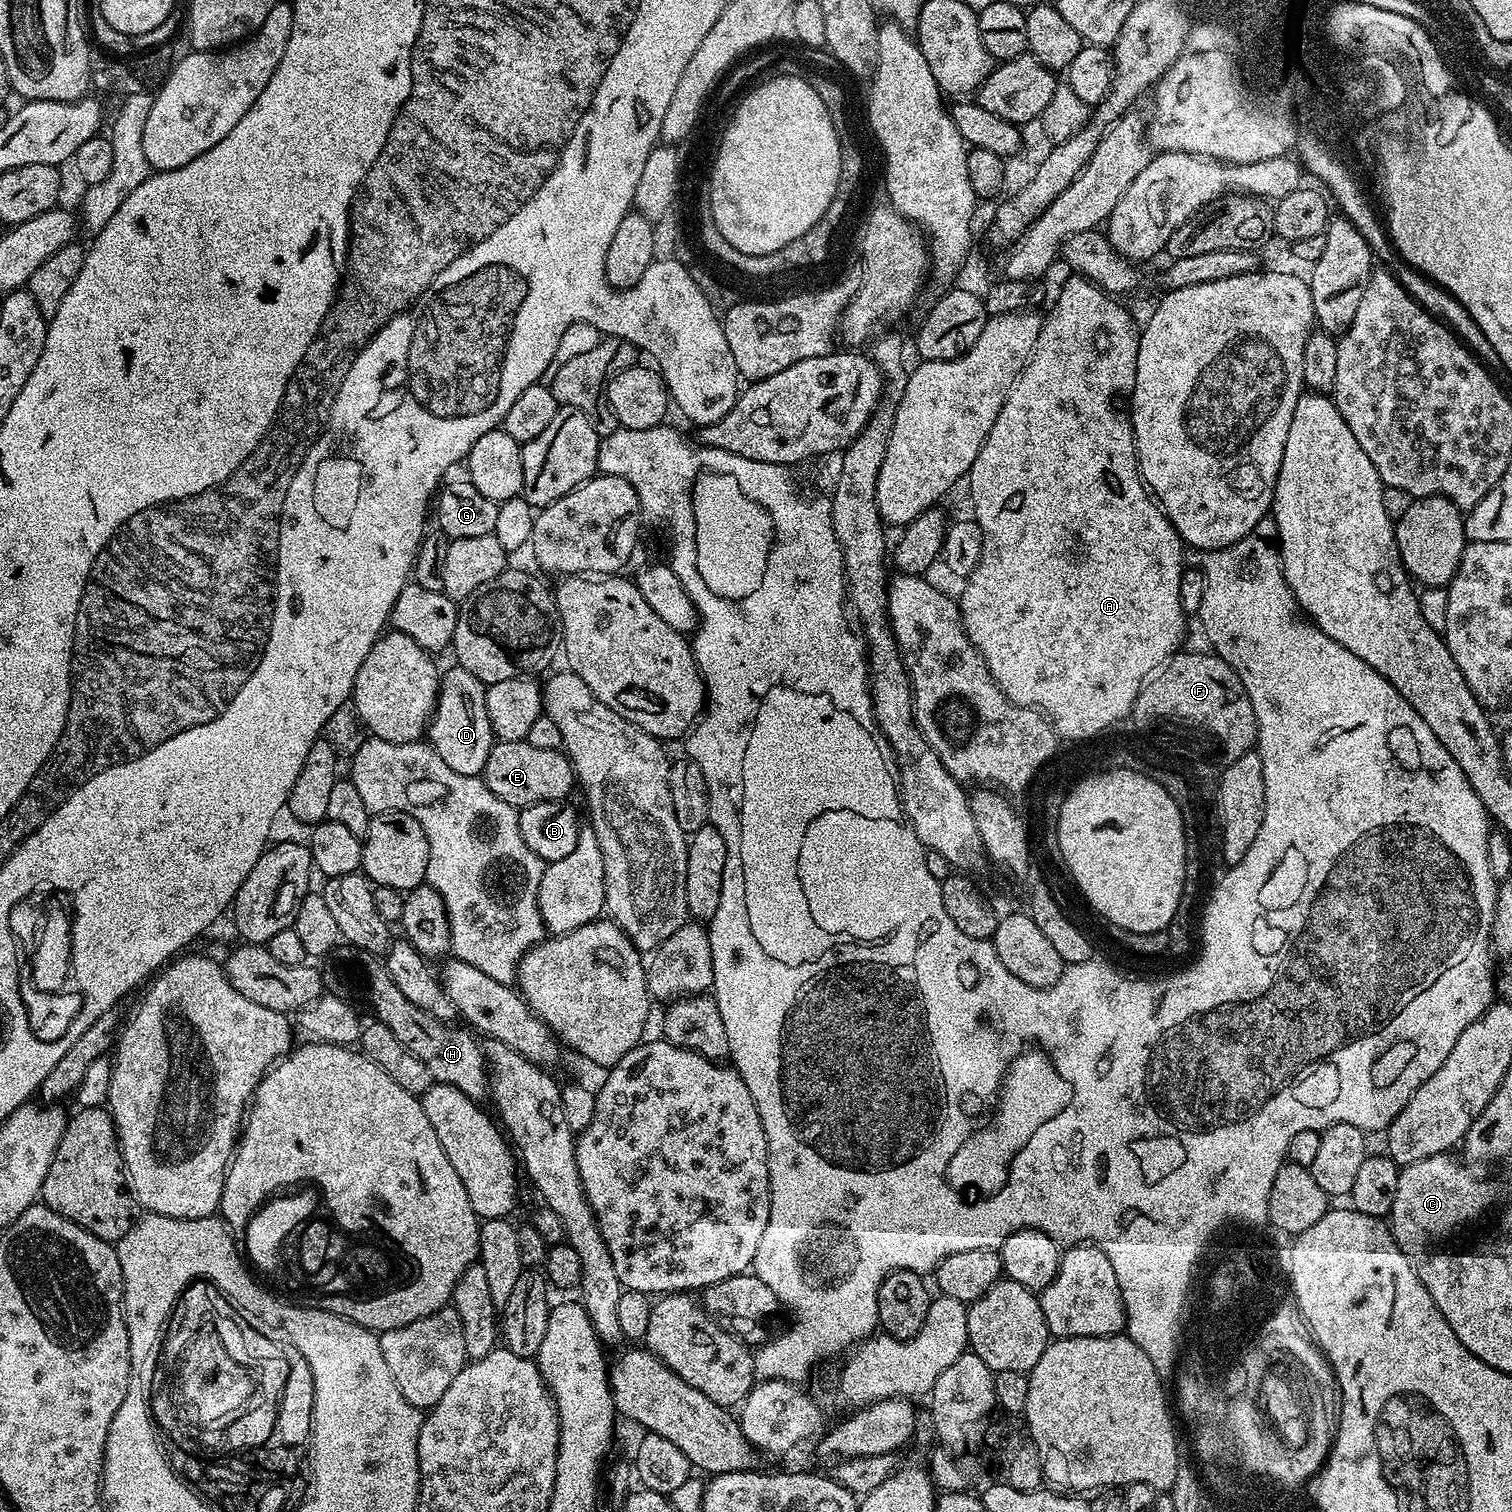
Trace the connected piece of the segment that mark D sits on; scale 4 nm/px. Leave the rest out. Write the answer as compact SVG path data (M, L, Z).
M452 666L440 678L440 693L436 695L436 709L432 711L432 719L428 722L427 743L454 770L454 774L480 776L486 766L486 758L490 758L490 750L494 743L490 718L486 714L485 684L474 674L464 668Z

